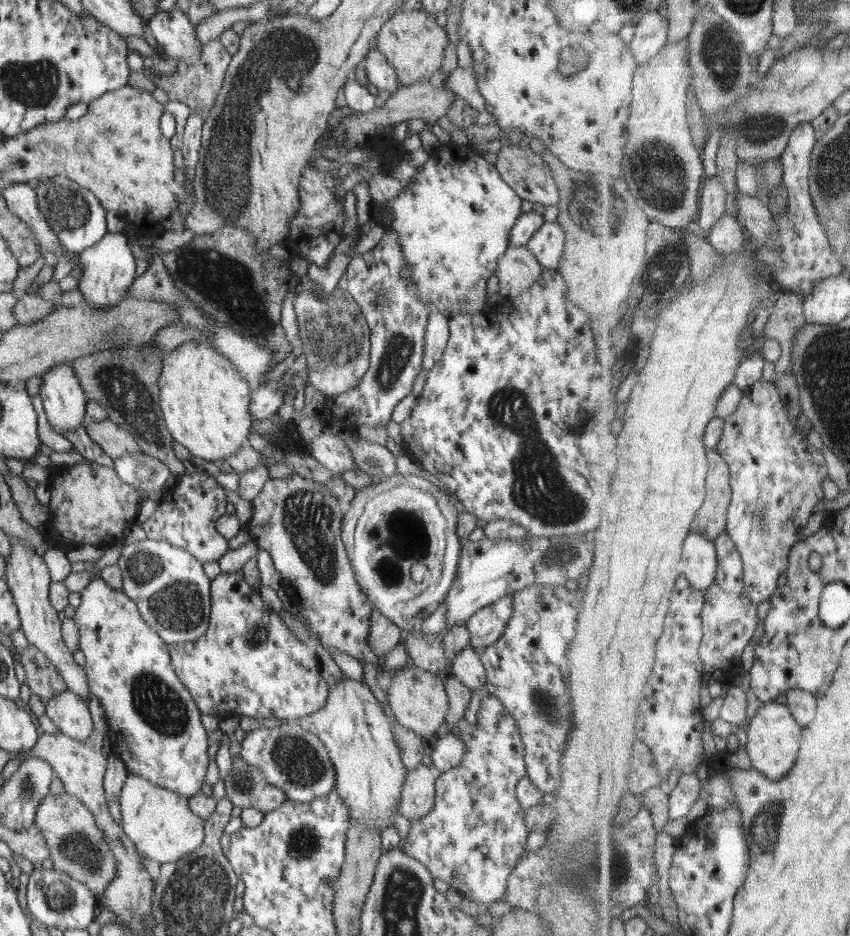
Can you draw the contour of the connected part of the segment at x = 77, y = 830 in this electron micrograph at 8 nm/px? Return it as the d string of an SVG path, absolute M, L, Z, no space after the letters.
M50 793L43 796L43 801L36 810L36 818L33 823L40 829L46 847L50 851L50 859L52 860L53 870L66 873L70 879L83 883L90 889L90 893L99 902L102 898L106 887L110 885L110 881L116 879L116 865L114 858L108 850L108 844L102 836L102 832L98 830L92 812L82 806L83 802L70 793L61 795L53 795Z

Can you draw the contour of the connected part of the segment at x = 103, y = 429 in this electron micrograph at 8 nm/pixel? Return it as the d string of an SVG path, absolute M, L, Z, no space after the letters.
M110 419L99 423L91 421L86 429L91 439L97 442L113 459L127 455L135 456L142 452L134 437Z

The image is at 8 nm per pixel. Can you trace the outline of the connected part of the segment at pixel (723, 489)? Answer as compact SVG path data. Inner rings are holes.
M711 449L709 457L711 474L708 481L708 498L698 515L694 530L718 542L729 530L729 512L734 500L733 471L731 464L718 449Z

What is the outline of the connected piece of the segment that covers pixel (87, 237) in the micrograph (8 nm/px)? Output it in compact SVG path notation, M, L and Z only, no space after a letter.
M63 175L42 179L33 184L41 215L68 251L80 254L94 246L107 233L107 210L87 188Z

